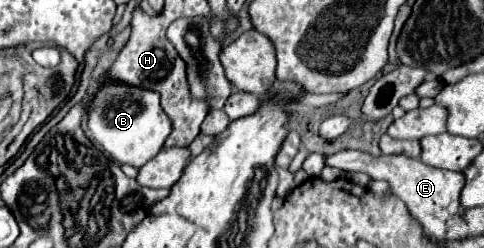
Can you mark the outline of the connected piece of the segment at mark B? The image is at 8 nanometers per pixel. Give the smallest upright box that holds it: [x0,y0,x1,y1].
[87,80,171,168]

